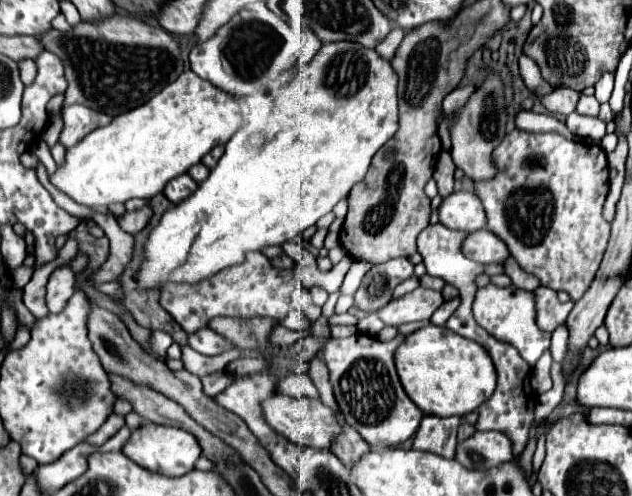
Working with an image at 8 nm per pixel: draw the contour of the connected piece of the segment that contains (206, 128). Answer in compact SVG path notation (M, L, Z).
M186 70L152 100L116 116L108 126L90 132L66 152L66 162L50 182L78 204L96 208L130 198L150 200L164 186L198 164L216 144L226 144L242 124L240 98L218 92L214 84Z

